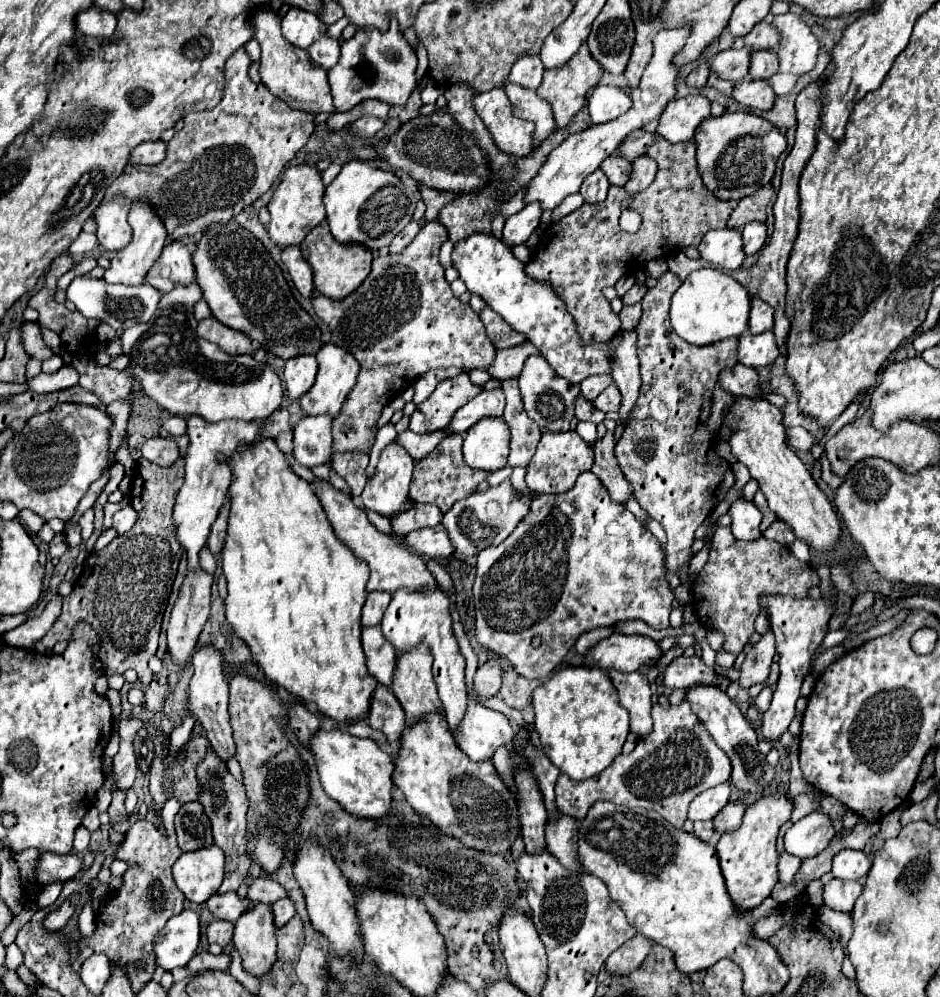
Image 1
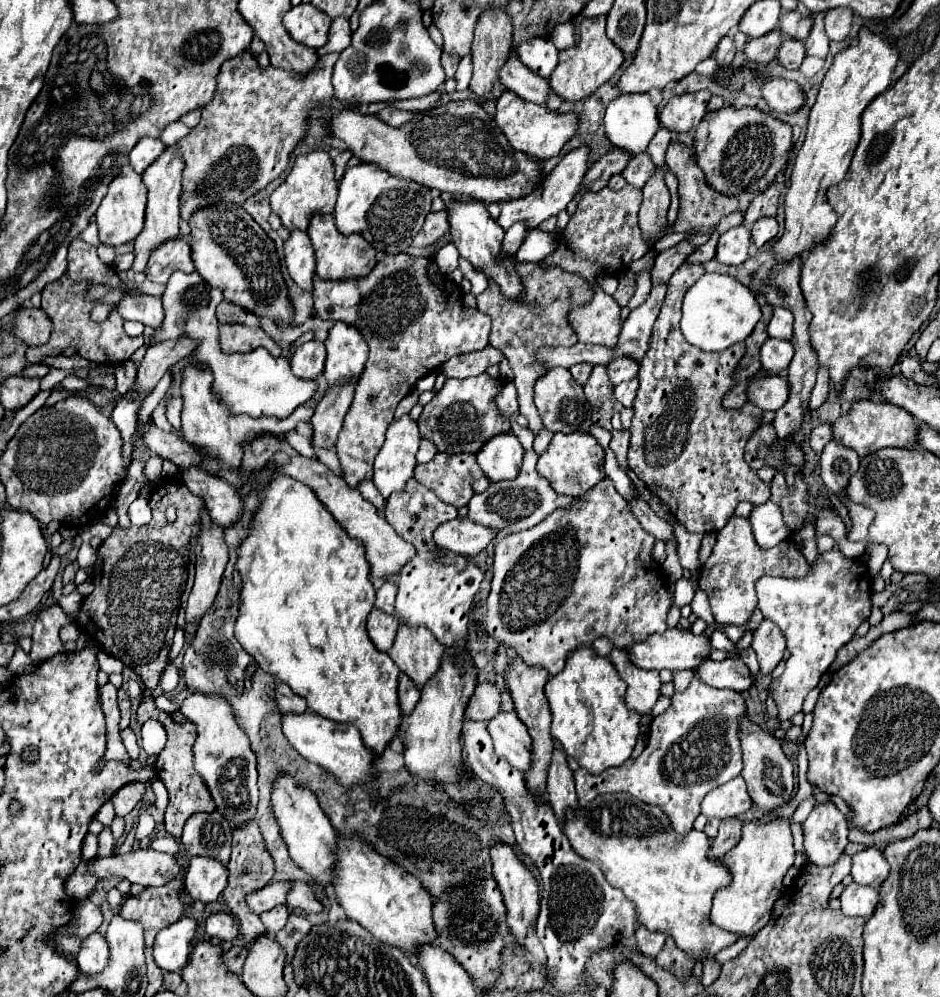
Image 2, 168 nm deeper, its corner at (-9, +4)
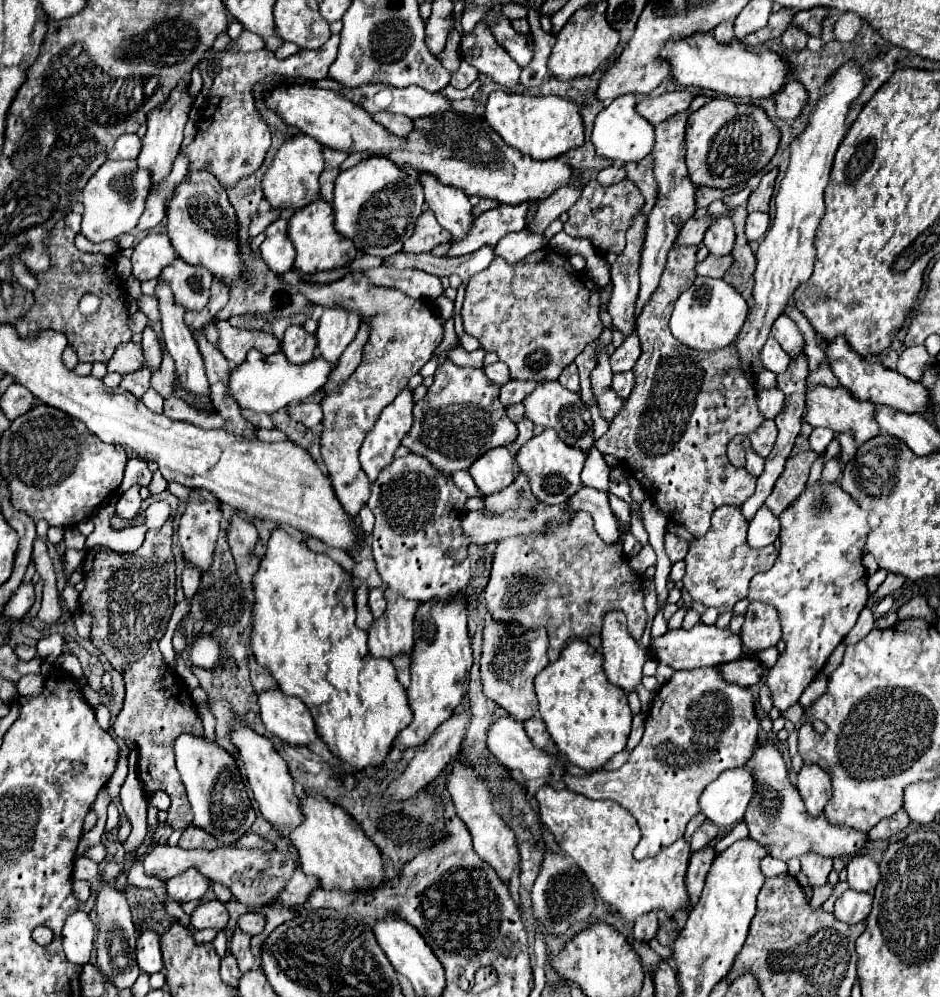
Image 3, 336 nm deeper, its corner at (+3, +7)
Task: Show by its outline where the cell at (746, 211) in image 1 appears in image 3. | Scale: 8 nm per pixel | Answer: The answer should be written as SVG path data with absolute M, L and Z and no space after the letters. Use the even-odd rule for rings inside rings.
M773 168L771 172L767 172L757 190L749 196L749 202L747 202L747 210L749 212L755 212L755 210L761 210L761 212L769 212L769 202L771 202L771 194L773 194L773 184L775 184L775 178L777 178L777 168Z

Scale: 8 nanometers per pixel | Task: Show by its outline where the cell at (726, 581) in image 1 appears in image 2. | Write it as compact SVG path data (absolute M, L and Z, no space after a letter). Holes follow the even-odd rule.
M731 517L727 525L717 533L717 545L707 561L707 567L699 573L699 589L709 597L713 615L717 623L737 625L743 631L749 631L749 619L757 609L755 581L763 575L781 575L787 579L803 579L809 575L809 563L795 541L781 541L771 549L761 549L751 533L751 523L741 517Z

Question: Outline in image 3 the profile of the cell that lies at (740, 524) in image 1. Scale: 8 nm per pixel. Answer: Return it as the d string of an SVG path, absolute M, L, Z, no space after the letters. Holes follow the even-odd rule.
M763 506L749 522L747 542L751 548L763 548L773 544L777 538L779 538L779 518L775 518L771 510Z

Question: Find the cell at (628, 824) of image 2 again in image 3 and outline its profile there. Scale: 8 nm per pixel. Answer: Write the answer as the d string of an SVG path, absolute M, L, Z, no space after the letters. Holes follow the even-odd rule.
M549 784L541 786L537 790L535 798L539 802L541 820L551 830L551 834L555 836L561 850L577 862L577 866L585 872L589 882L597 888L597 894L607 904L615 906L625 920L635 920L637 916L647 914L651 910L665 910L669 914L673 914L677 910L685 910L685 906L687 906L685 870L687 870L687 860L689 860L689 842L685 838L673 842L673 846L667 846L663 850L663 854L635 860L633 848L639 842L639 826L637 826L637 820L633 820L633 816L627 810L623 810L617 802L613 802L613 800L589 800L581 794L573 794L567 788L555 790Z

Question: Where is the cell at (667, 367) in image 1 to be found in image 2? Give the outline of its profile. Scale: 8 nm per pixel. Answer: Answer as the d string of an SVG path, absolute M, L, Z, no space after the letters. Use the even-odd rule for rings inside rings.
M683 263L677 273L667 281L667 295L661 305L661 313L655 321L653 335L649 341L649 351L639 367L639 391L633 403L633 423L631 423L631 443L629 443L629 467L635 475L647 485L649 493L661 499L671 515L689 531L689 533L709 533L719 531L726 525L737 503L765 503L769 499L769 485L765 485L757 473L745 463L743 447L751 433L761 425L761 409L753 403L747 403L741 411L725 409L721 405L723 395L731 389L731 375L745 355L745 343L735 343L723 351L703 351L685 341L679 319L681 319L681 301L685 291L703 275L701 265Z

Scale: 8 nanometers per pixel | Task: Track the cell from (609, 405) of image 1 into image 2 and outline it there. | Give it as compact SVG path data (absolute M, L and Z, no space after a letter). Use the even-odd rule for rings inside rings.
M631 379L631 381L619 383L619 385L613 389L613 395L615 395L615 399L617 399L623 407L633 407L633 399L635 399L637 389L639 389L639 381L637 381L637 379Z

